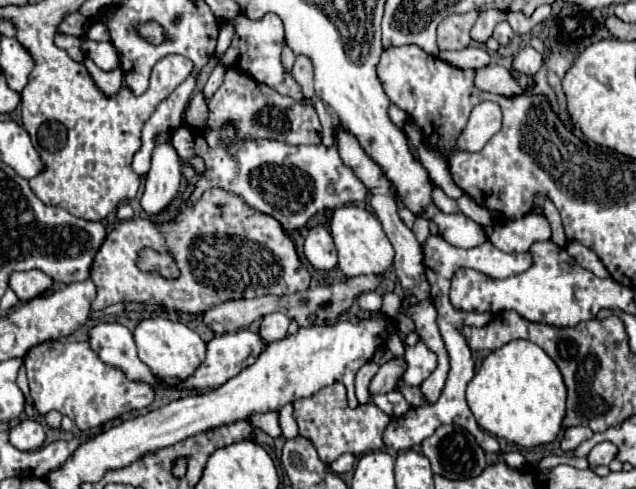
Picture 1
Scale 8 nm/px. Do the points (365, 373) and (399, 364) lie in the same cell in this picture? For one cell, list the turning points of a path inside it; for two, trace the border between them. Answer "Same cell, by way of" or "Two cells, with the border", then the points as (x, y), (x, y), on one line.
Two cells, with the border (371, 397), (368, 390), (369, 383), (371, 382), (371, 379), (374, 377), (374, 374), (377, 373), (377, 371), (379, 370), (380, 366)

